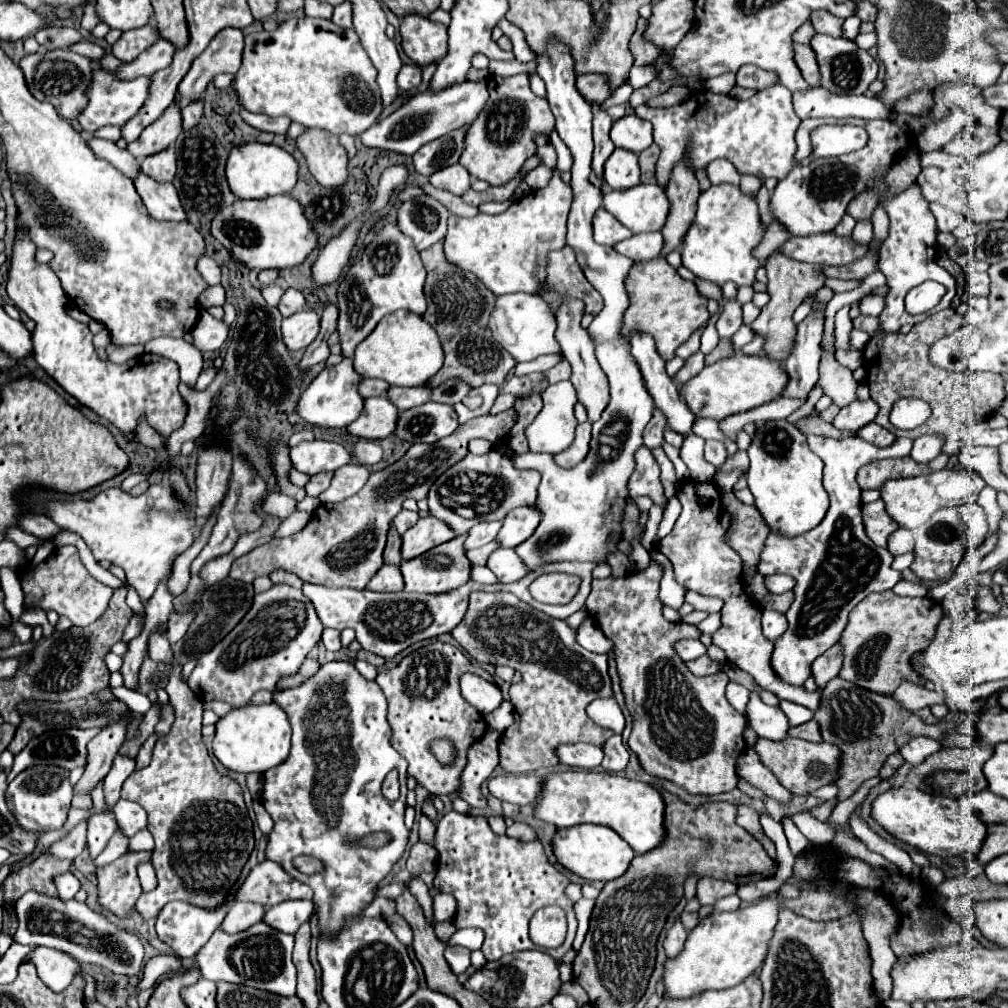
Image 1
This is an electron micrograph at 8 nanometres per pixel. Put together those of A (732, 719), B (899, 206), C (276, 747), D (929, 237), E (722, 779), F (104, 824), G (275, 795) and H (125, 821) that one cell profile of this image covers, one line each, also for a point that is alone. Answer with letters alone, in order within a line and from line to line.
A E
B D
C
F
G
H

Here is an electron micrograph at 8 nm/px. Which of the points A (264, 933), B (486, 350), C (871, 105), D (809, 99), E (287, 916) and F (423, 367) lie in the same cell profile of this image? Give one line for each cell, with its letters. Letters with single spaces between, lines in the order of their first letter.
A
B
C D
E
F

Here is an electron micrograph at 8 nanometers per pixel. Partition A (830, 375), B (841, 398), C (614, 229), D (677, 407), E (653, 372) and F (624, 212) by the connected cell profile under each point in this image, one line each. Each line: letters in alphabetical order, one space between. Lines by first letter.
A B
C
D E
F

